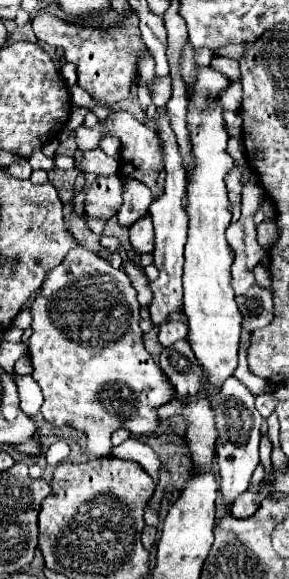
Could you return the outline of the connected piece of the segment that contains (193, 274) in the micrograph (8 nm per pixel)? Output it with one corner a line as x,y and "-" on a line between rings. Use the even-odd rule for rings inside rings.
212,65
196,67
196,81
190,87
188,99
188,131
192,143
194,167
188,171
186,199
188,199
188,243
184,251
184,313
190,325
190,347
208,371
208,381
212,385
222,385
238,365
238,341
242,315
234,301
234,291
230,287
230,265
234,253
226,243
224,231
230,225
232,213
228,211
228,189
226,177
234,167
234,157
226,153
228,129
224,123
224,107
220,103
220,93
228,89
230,79
216,71

